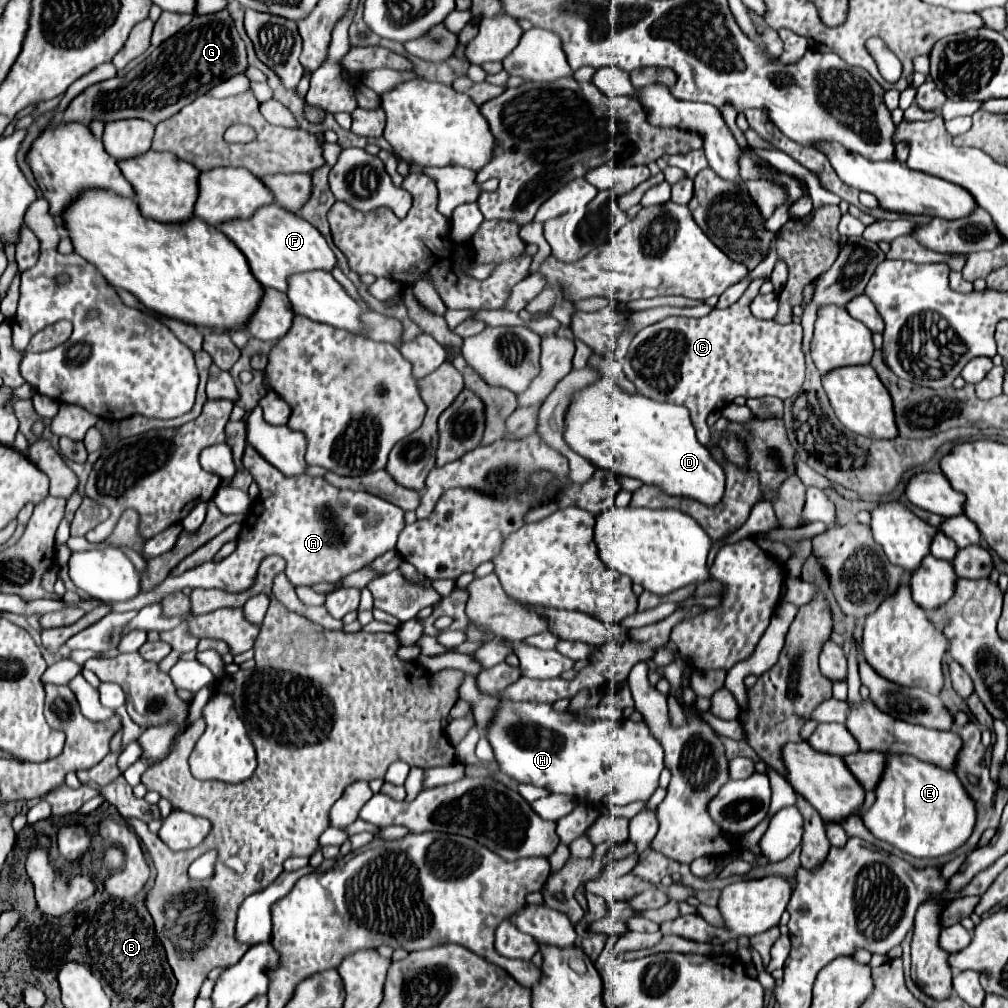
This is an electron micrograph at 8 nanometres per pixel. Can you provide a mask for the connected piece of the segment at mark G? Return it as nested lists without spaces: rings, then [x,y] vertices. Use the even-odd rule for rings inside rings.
[[[228,9],[210,15],[194,15],[194,19],[156,47],[148,59],[134,67],[124,77],[106,79],[98,85],[84,89],[64,111],[62,123],[92,123],[92,121],[118,121],[118,119],[146,119],[152,125],[176,115],[186,103],[206,95],[218,83],[246,73],[248,59],[244,41],[234,27]]]

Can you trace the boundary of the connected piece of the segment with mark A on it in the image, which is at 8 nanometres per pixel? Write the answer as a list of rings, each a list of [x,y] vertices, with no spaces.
[[[246,447],[242,463],[254,475],[260,487],[260,499],[242,523],[236,551],[220,563],[204,563],[178,577],[170,575],[158,587],[140,593],[136,599],[112,603],[112,611],[140,611],[148,603],[160,603],[166,595],[182,591],[184,587],[218,587],[232,593],[244,591],[254,583],[258,563],[268,555],[284,557],[286,575],[296,587],[322,581],[336,583],[366,567],[378,555],[394,549],[400,531],[406,527],[400,507],[366,491],[338,489],[324,481],[324,477],[284,477],[274,465],[262,459],[254,447]]]

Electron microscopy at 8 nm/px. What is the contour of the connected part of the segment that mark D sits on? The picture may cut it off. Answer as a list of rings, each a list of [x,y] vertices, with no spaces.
[[[602,377],[578,391],[568,415],[564,441],[596,467],[640,479],[666,495],[688,497],[708,507],[722,501],[726,485],[724,469],[712,451],[696,441],[686,407],[658,403],[644,395],[628,395],[614,381]]]

